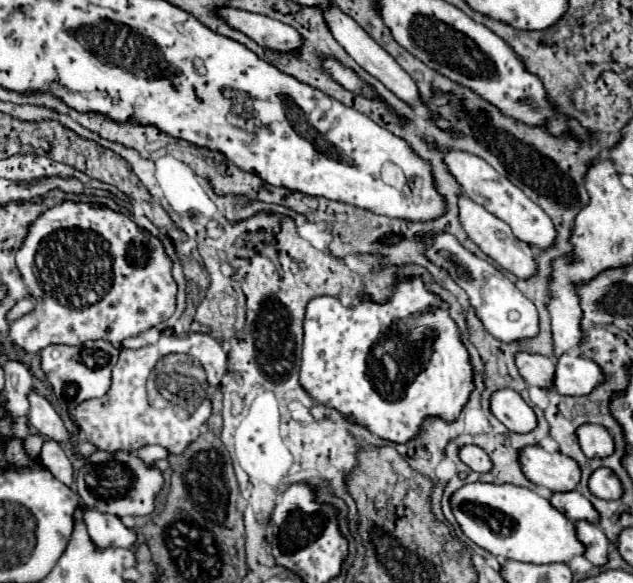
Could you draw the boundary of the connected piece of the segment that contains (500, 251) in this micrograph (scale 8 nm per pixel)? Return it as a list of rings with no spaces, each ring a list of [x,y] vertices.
[[[459,191],[459,223],[465,229],[465,233],[469,235],[469,239],[481,247],[481,251],[491,257],[495,263],[499,263],[503,269],[515,273],[521,279],[527,279],[535,273],[535,253],[527,243],[521,243],[513,231],[509,231],[509,225],[503,223],[501,219],[497,219],[495,215],[491,215],[489,211],[485,211],[481,205],[477,205],[473,199],[469,199],[463,191]]]

